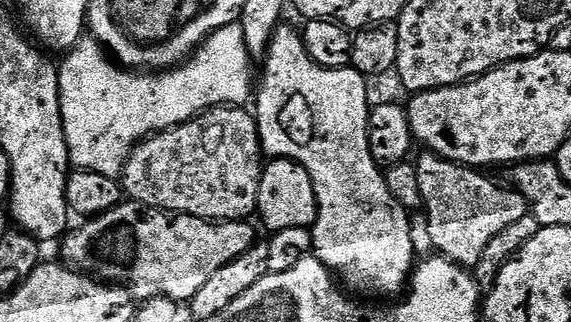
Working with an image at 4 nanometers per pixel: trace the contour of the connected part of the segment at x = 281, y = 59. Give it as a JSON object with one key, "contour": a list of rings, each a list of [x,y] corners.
{"contour":[[[287,23],[277,25],[272,32],[262,64],[264,78],[261,81],[259,78],[258,92],[254,97],[254,116],[260,132],[260,147],[269,158],[285,157],[287,161],[298,162],[314,183],[314,195],[318,199],[316,223],[310,230],[312,245],[316,248],[313,249],[314,256],[353,294],[369,293],[372,297],[388,297],[384,299],[403,294],[414,272],[418,254],[410,239],[409,210],[403,209],[394,195],[390,195],[381,166],[376,164],[370,151],[369,82],[357,69],[327,69],[314,63],[304,46],[301,30],[291,29]]]}

